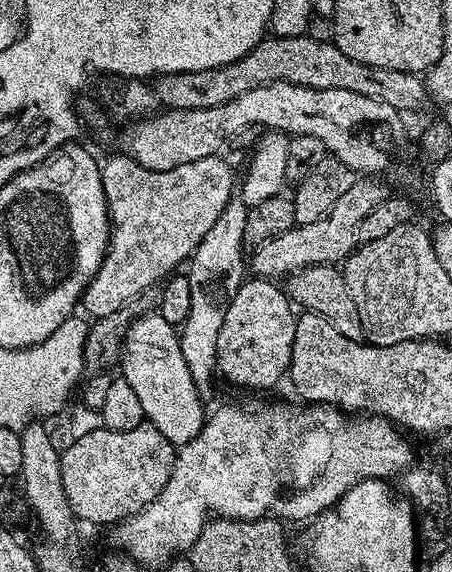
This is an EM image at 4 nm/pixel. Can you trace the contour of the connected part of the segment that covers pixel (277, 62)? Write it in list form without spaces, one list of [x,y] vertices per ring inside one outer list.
[[[270,35],[259,41],[243,58],[227,66],[158,76],[155,87],[159,98],[166,109],[203,110],[211,106],[223,106],[223,102],[231,102],[231,98],[239,98],[239,94],[247,94],[259,86],[282,80],[319,90],[351,90],[367,98],[387,102],[387,106],[395,106],[402,114],[419,111],[425,100],[427,101],[425,83],[420,75],[399,70],[383,70],[379,66],[355,62],[347,58],[347,54],[343,54],[343,50],[339,50],[328,39],[316,40],[309,35]]]

